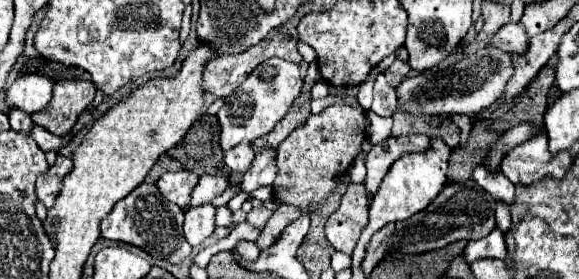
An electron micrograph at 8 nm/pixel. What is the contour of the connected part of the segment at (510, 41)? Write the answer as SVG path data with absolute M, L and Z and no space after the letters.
M507 23L501 29L495 31L495 35L489 41L491 47L497 47L501 51L515 51L515 53L525 53L529 39L523 31L523 27L519 27L517 23Z

